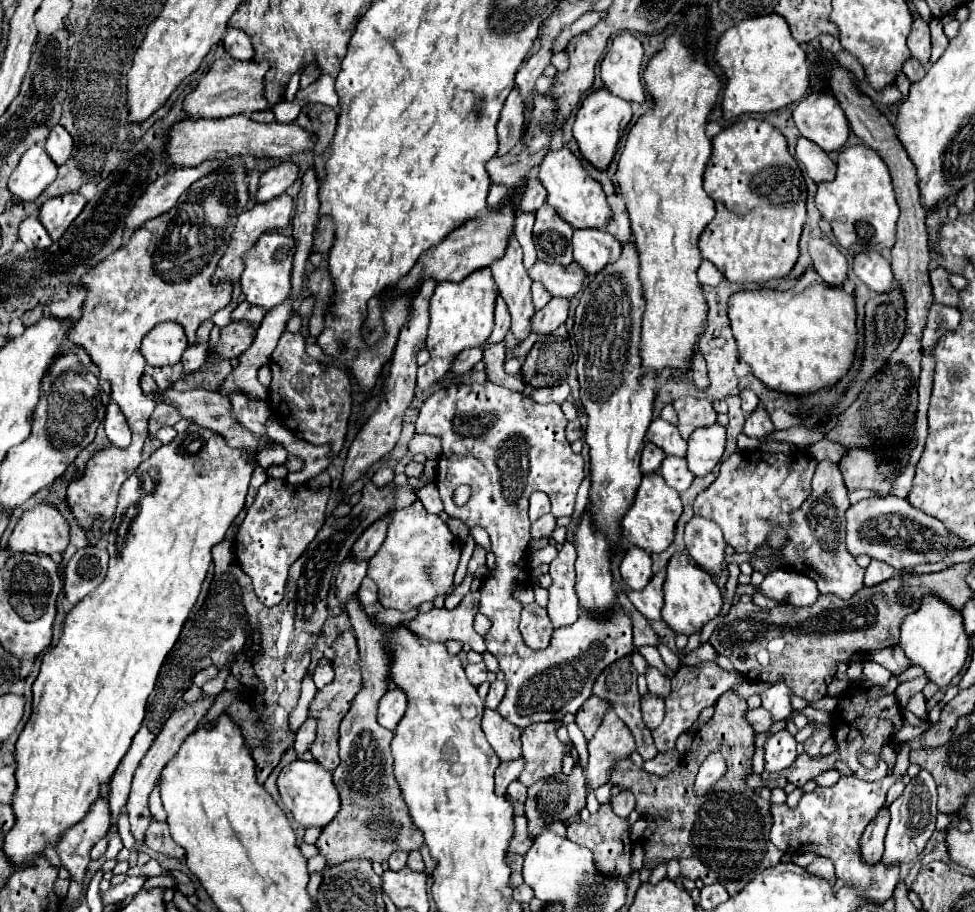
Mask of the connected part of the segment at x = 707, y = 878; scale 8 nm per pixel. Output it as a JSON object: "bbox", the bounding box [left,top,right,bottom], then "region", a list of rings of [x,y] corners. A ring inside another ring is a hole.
{"bbox":[609,691,783,895],"region":[[[733,691],[723,693],[715,703],[715,715],[699,729],[699,739],[693,739],[693,745],[683,755],[681,763],[665,777],[651,777],[651,773],[635,767],[631,759],[621,759],[613,765],[609,783],[625,787],[635,795],[635,811],[649,823],[649,831],[653,833],[643,837],[643,865],[647,869],[653,871],[659,863],[677,859],[683,879],[701,879],[703,885],[721,883],[729,895],[735,895],[757,873],[781,861],[783,851],[779,851],[769,839],[773,825],[771,803],[763,801],[759,793],[745,783],[753,773],[751,757],[755,739],[751,725],[743,719],[745,711],[747,703],[743,697]],[[711,751],[721,751],[727,763],[727,773],[707,795],[695,795],[693,781],[697,769]]]}

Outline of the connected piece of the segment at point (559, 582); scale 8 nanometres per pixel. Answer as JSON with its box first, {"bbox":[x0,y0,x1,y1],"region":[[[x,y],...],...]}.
{"bbox":[547,543,579,627],"region":[[[565,543],[557,557],[551,561],[549,565],[549,575],[551,575],[551,587],[549,587],[549,605],[547,605],[547,611],[549,611],[549,619],[553,623],[553,627],[565,627],[565,625],[571,625],[579,619],[579,601],[575,599],[575,559],[577,559],[577,553],[575,553],[575,547],[571,543]]]}

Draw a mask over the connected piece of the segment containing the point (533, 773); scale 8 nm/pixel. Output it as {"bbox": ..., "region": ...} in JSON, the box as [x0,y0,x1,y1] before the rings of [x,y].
{"bbox":[519,721,571,787],"region":[[[557,721],[531,723],[531,727],[523,729],[521,741],[525,767],[519,775],[519,781],[525,787],[561,773],[561,759],[571,753],[571,743],[563,743],[557,737],[557,729]]]}

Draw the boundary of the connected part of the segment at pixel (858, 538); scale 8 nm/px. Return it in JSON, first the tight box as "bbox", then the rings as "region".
{"bbox":[847,497,959,569],"region":[[[873,497],[863,499],[847,509],[847,549],[851,555],[869,555],[873,559],[885,561],[895,569],[915,567],[921,563],[939,563],[943,553],[949,553],[959,545],[957,539],[951,539],[943,525],[921,511],[915,511],[907,499],[899,497]]]}

